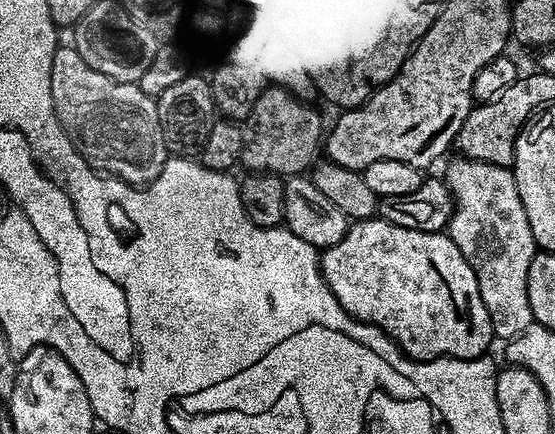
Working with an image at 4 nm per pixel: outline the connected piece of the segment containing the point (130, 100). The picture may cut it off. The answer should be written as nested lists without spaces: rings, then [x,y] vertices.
[[[59,47],[52,59],[52,103],[60,127],[91,169],[139,187],[150,185],[152,179],[164,171],[168,154],[160,131],[158,103],[155,98],[144,95],[138,84],[114,81],[108,75],[100,75],[100,71],[92,71],[92,67],[80,59],[73,47]]]

